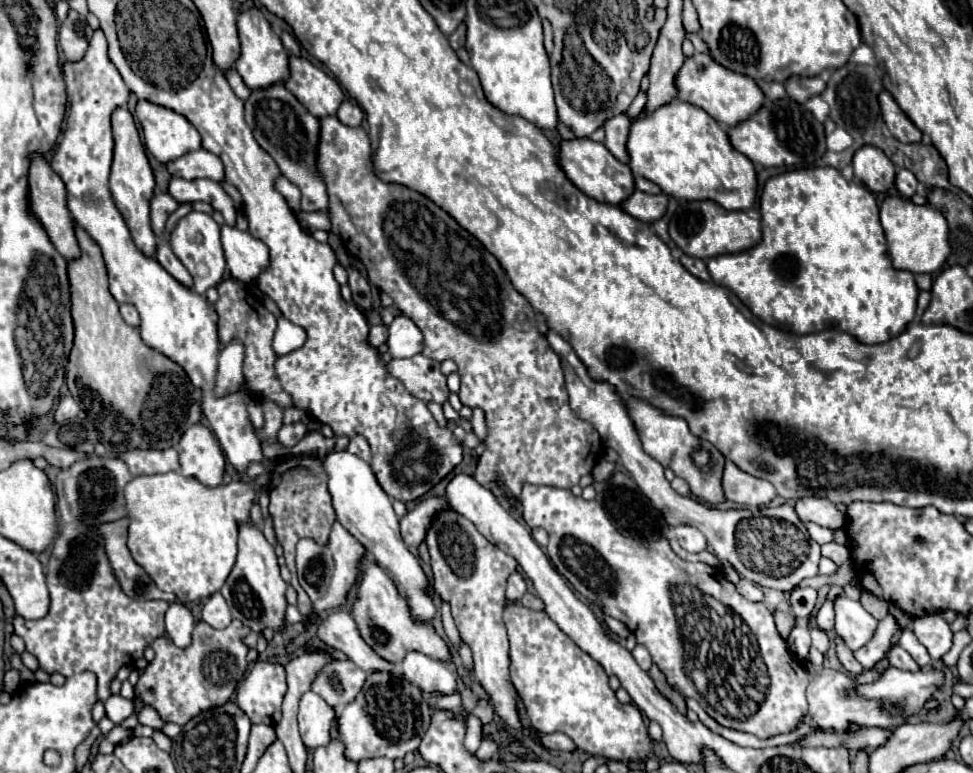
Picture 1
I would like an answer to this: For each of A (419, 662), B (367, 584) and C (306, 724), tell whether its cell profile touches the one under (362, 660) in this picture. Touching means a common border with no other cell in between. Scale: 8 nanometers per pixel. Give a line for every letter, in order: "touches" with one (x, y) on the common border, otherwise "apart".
A: touches (401, 672)
B: touches (366, 642)
C: apart

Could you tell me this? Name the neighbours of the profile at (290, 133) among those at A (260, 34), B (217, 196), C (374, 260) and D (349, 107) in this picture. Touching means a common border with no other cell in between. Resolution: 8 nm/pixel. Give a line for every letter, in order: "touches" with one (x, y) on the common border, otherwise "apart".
A: touches (267, 87)
B: apart
C: touches (318, 167)
D: apart

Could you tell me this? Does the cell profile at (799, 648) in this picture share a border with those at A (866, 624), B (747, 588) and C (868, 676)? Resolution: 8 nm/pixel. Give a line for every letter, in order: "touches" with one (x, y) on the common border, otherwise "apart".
A: apart
B: apart
C: apart

